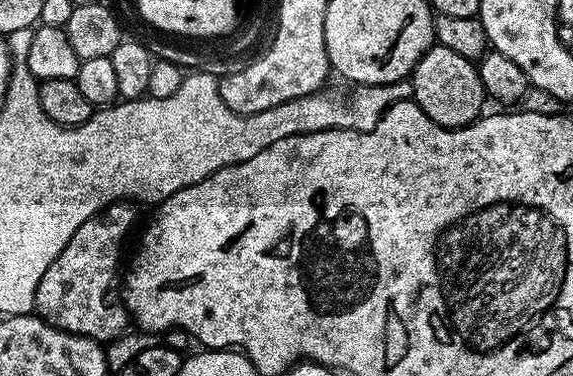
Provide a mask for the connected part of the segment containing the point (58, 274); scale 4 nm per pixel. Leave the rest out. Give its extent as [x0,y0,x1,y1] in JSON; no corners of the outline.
[35,200,136,344]

